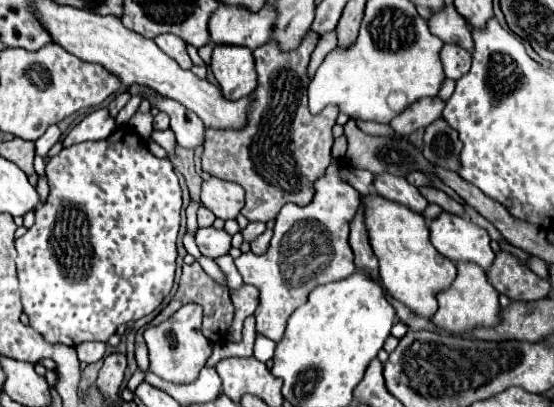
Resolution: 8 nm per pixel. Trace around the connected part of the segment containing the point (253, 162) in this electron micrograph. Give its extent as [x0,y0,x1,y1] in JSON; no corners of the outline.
[201,30,339,222]

